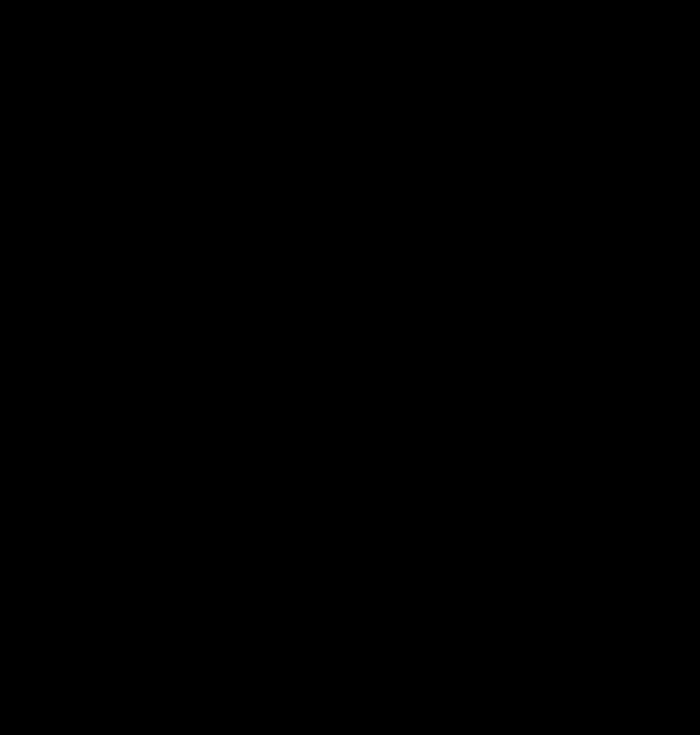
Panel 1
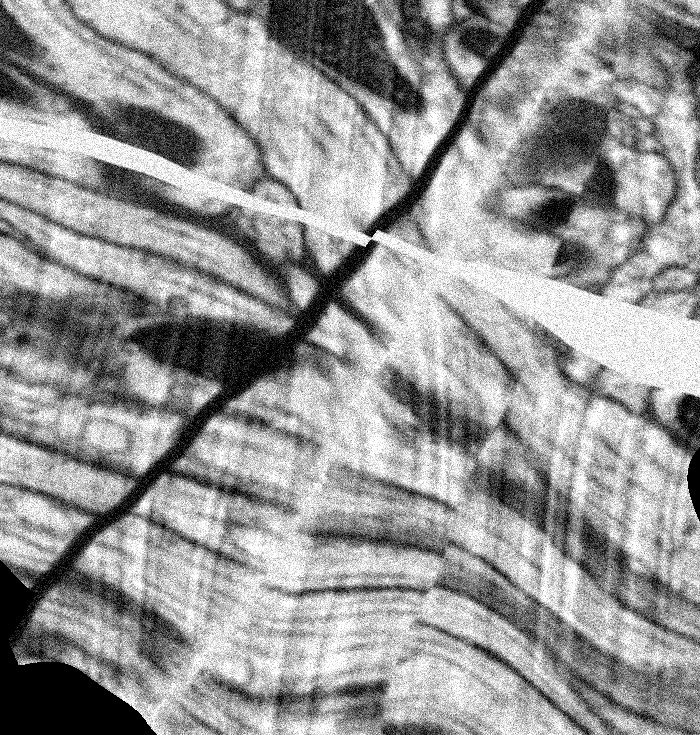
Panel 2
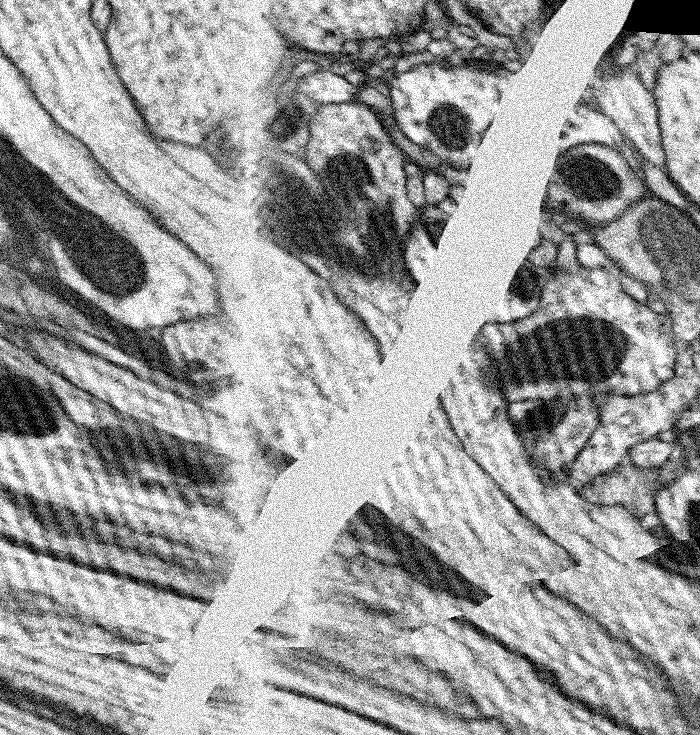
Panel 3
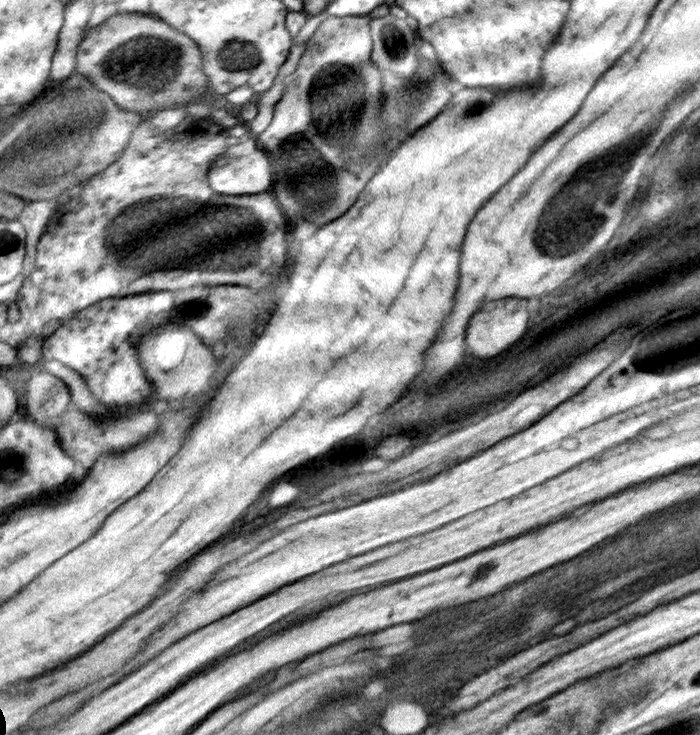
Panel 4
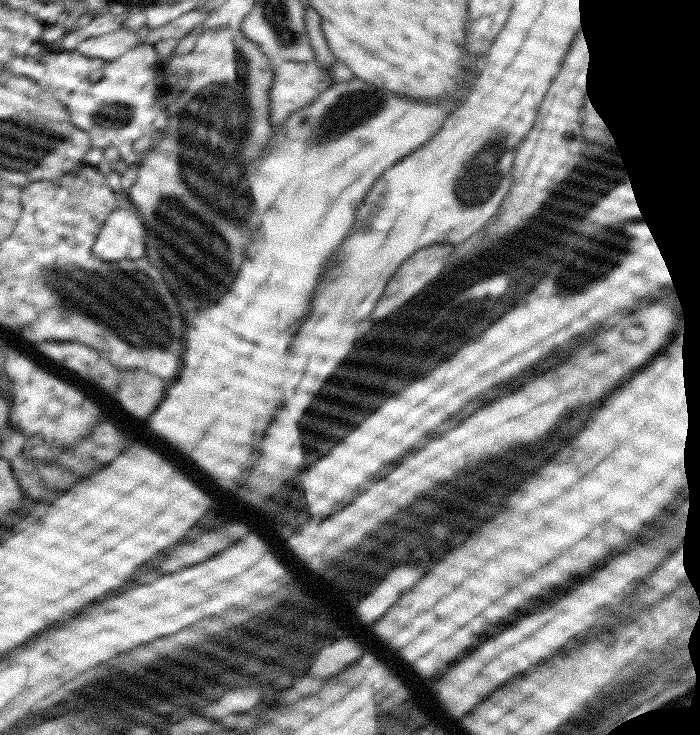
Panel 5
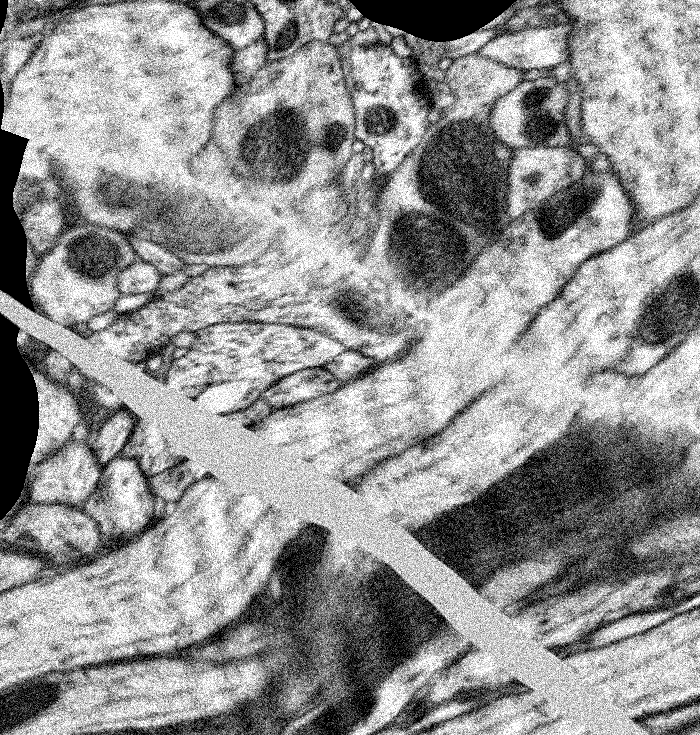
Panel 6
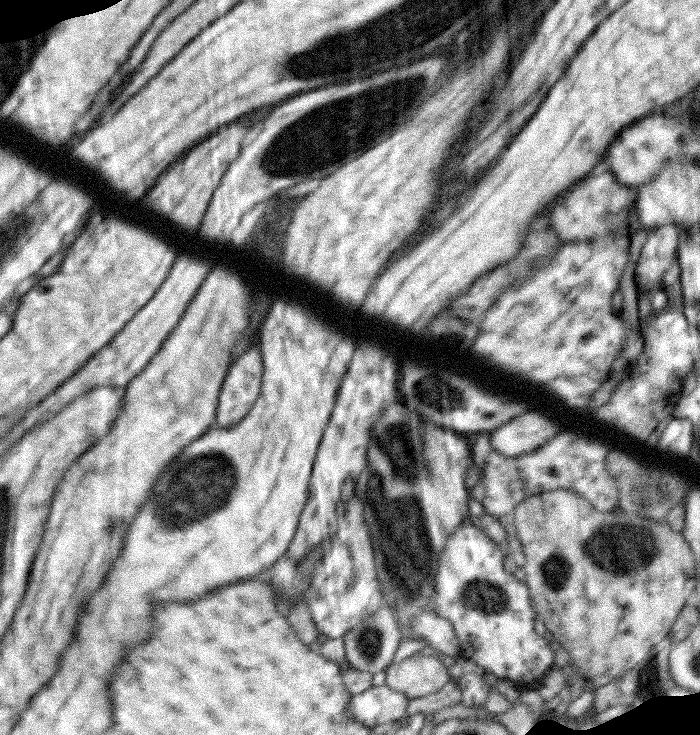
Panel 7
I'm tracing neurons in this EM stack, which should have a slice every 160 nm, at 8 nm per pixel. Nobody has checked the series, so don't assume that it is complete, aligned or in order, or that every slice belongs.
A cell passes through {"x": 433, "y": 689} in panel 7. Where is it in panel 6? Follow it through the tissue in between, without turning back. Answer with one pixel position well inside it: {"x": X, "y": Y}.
{"x": 434, "y": 208}

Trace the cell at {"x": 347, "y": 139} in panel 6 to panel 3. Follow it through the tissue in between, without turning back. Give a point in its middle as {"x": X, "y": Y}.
{"x": 594, "y": 182}

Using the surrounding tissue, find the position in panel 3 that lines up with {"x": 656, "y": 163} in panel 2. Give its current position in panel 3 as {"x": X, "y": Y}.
{"x": 664, "y": 346}

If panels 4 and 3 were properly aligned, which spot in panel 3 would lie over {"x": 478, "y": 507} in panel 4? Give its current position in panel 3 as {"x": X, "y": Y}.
{"x": 218, "y": 553}

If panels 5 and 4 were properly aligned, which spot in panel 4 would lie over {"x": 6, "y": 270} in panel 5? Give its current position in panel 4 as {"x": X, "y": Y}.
{"x": 96, "y": 219}

